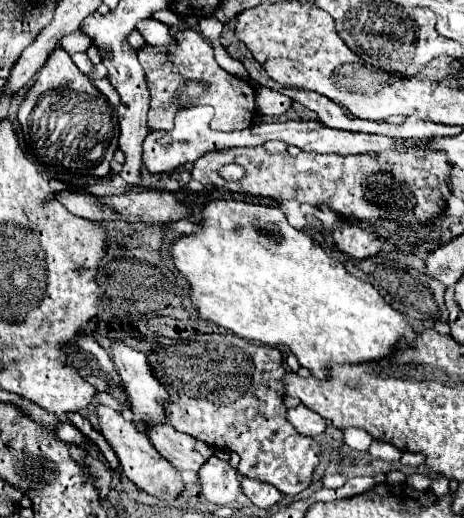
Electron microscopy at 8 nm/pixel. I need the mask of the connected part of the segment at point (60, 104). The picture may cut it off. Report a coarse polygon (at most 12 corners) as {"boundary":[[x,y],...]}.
{"boundary":[[62,46],[18,108],[26,156],[70,182],[110,174],[114,106]]}

